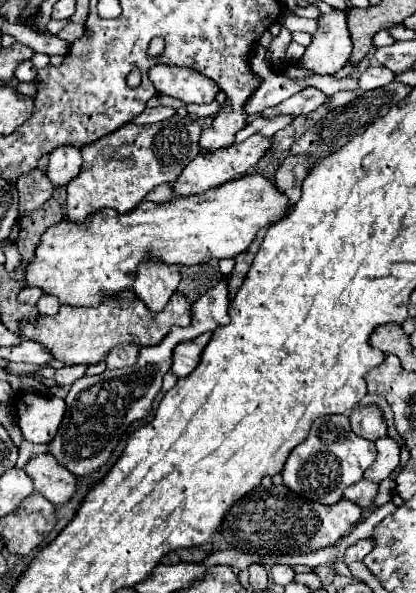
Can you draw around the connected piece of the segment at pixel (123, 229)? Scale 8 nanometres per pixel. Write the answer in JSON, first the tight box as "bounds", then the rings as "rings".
{"bounds":[24,175,290,305],"rings":[[[242,175],[240,179],[228,181],[218,189],[210,189],[202,195],[172,199],[168,203],[142,201],[136,209],[124,215],[114,209],[100,209],[94,215],[90,213],[84,223],[60,221],[58,225],[46,229],[42,241],[38,243],[38,249],[34,251],[34,261],[30,263],[30,267],[26,267],[24,285],[38,287],[44,295],[54,295],[60,305],[98,305],[100,301],[104,301],[104,297],[132,289],[136,269],[146,257],[146,251],[170,265],[198,265],[210,259],[236,257],[250,247],[260,229],[282,221],[288,211],[290,203],[286,201],[286,195],[264,175]]]}

